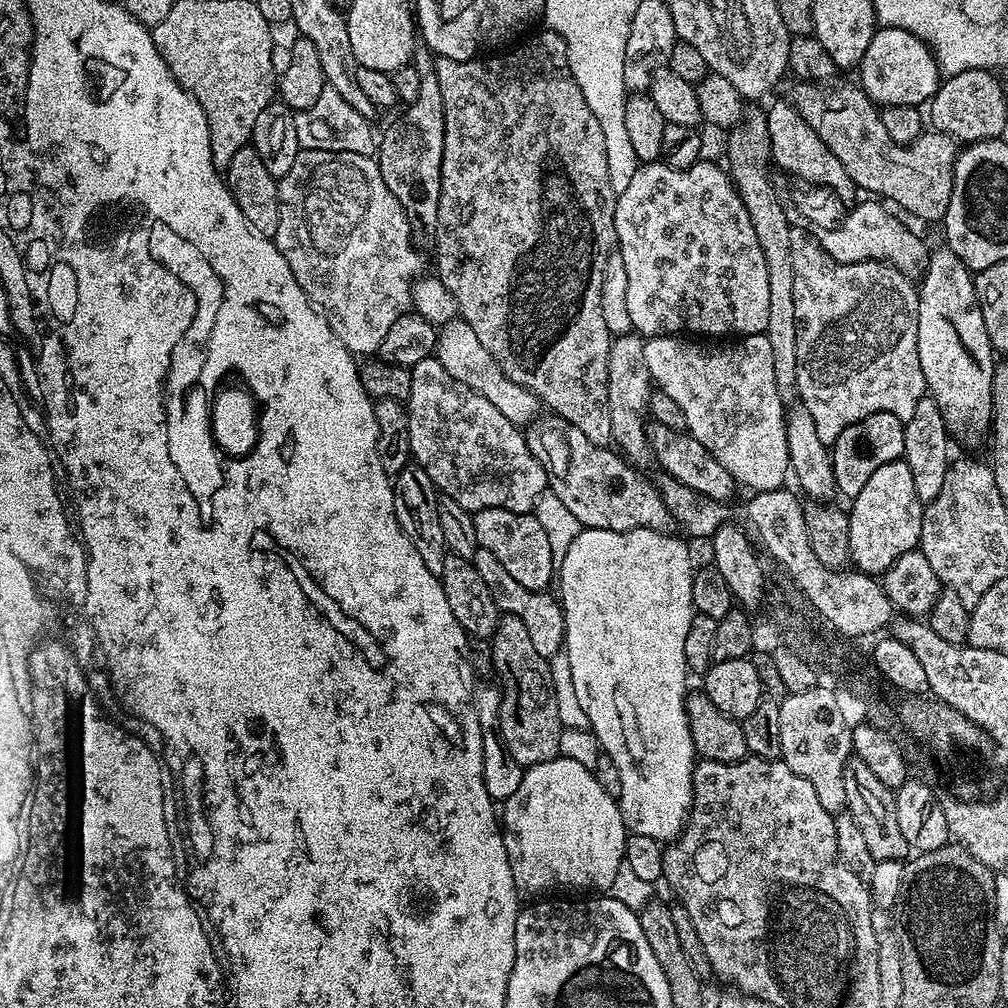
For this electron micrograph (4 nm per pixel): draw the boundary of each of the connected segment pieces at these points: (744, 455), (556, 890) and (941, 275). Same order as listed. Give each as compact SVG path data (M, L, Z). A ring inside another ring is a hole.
M683 335L650 336L644 340L644 348L646 366L649 367L649 374L655 387L659 391L665 392L674 402L678 402L678 410L682 410L686 414L688 435L698 438L698 442L702 442L706 446L706 450L710 450L710 454L714 454L714 458L718 458L718 462L722 462L722 466L726 466L726 470L730 470L730 474L736 479L737 485L744 487L745 484L746 487L752 488L753 493L783 489L786 484L784 479L789 479L790 476L786 430L784 429L786 406L778 394L778 386L774 382L774 350L770 350L767 335L745 336L733 339L731 342L701 342L696 338L685 338Z
M563 754L525 771L518 790L503 801L502 831L517 893L532 896L528 898L541 894L607 893L614 882L614 874L618 874L624 863L626 829L617 797L604 789L593 769Z
M940 246L928 257L926 269L918 284L918 362L922 362L922 374L932 401L942 410L949 433L956 436L980 436L989 431L992 422L992 374L994 353L986 326L982 322L982 310L976 305L976 282L973 273L948 247Z

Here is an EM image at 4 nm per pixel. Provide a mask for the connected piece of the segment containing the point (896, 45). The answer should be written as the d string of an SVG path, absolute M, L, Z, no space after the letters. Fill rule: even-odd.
M887 26L877 27L874 38L870 38L870 46L866 46L866 54L858 66L859 72L859 87L873 104L886 108L927 105L942 83L942 73L932 49L914 34Z

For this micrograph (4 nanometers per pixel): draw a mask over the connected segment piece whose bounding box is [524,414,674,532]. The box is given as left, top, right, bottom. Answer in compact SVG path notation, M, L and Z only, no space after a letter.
M544 414L527 425L524 440L528 444L530 454L534 454L542 470L546 470L547 491L553 492L558 502L562 502L562 506L566 506L566 510L570 510L570 514L574 514L574 518L578 518L578 522L584 528L614 530L615 532L653 528L655 532L668 532L673 527L672 514L666 508L657 485L652 480L651 482L643 480L632 469L635 467L619 451L611 447L603 448L590 442L590 438L586 438L586 434L578 430L578 426L566 422L555 414Z

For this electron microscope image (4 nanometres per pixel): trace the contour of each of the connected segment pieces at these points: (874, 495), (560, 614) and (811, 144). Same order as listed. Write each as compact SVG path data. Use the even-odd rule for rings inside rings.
M903 458L878 466L870 482L862 486L857 496L851 497L852 508L847 509L850 526L850 560L859 571L882 574L902 554L919 545L925 505L914 490L914 477ZM856 563L856 564L855 564Z
M477 547L474 563L482 582L486 582L497 608L501 613L520 619L522 626L526 626L530 634L530 642L537 648L538 654L542 654L542 658L550 661L552 657L563 653L564 609L561 608L559 599L553 593L552 597L551 591L531 592L526 590L526 586L514 582L514 578L510 578L509 572L506 571L506 566L502 566L502 562L498 562L498 558L490 554L490 550Z
M787 99L780 100L773 108L767 109L768 125L770 126L770 142L772 143L772 163L777 169L785 168L792 176L797 176L805 185L820 185L822 187L832 188L838 198L843 202L849 200L855 201L858 196L858 189L853 184L850 174L830 154L830 146L806 126L806 118L798 114L798 110Z

